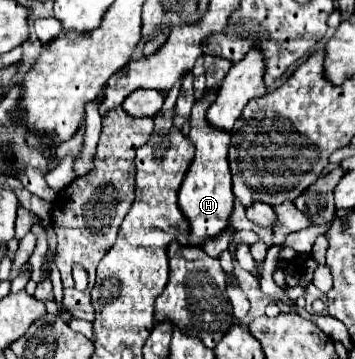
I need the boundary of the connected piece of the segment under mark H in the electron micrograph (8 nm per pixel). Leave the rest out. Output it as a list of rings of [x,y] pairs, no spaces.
[[[217,88],[207,90],[203,98],[195,102],[191,122],[189,122],[191,124],[189,140],[195,146],[195,158],[191,160],[179,190],[179,208],[183,210],[183,214],[189,218],[189,224],[191,224],[191,236],[189,236],[191,246],[199,246],[203,240],[225,230],[229,222],[229,214],[233,210],[233,202],[235,202],[235,196],[231,192],[231,172],[227,164],[229,132],[219,130],[207,122],[207,110],[215,96],[217,96]]]

